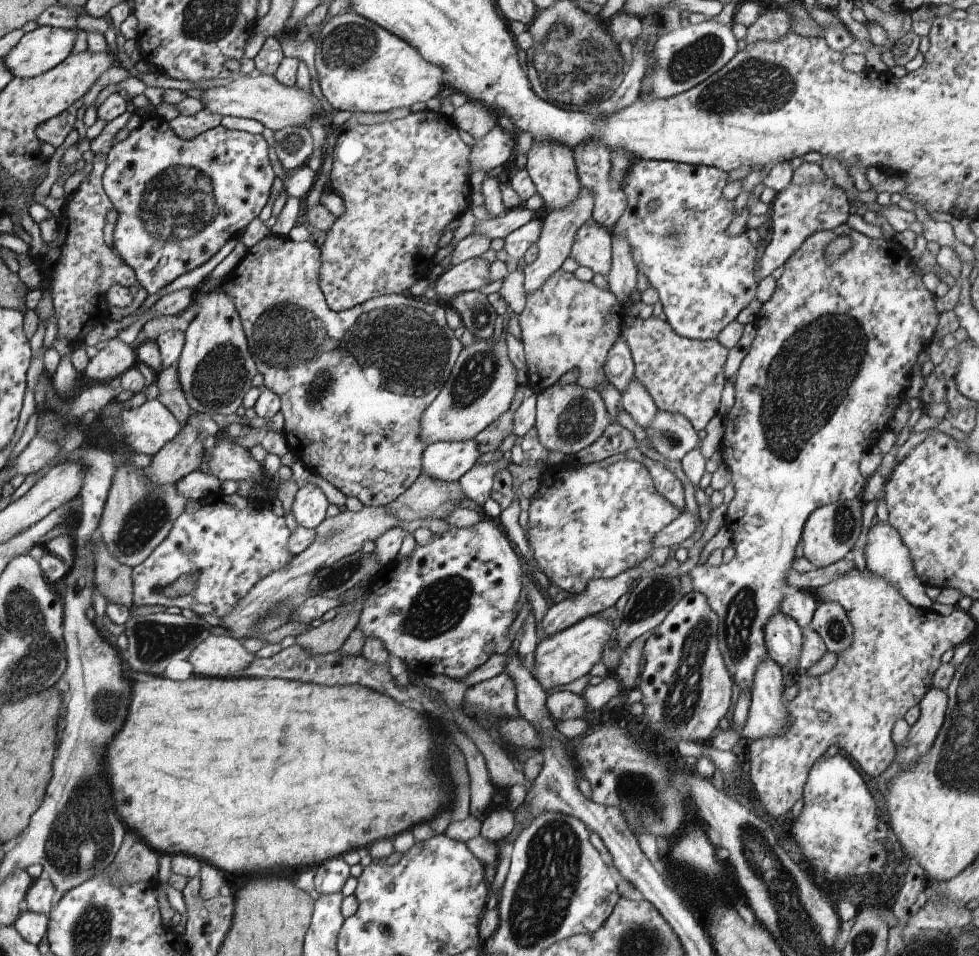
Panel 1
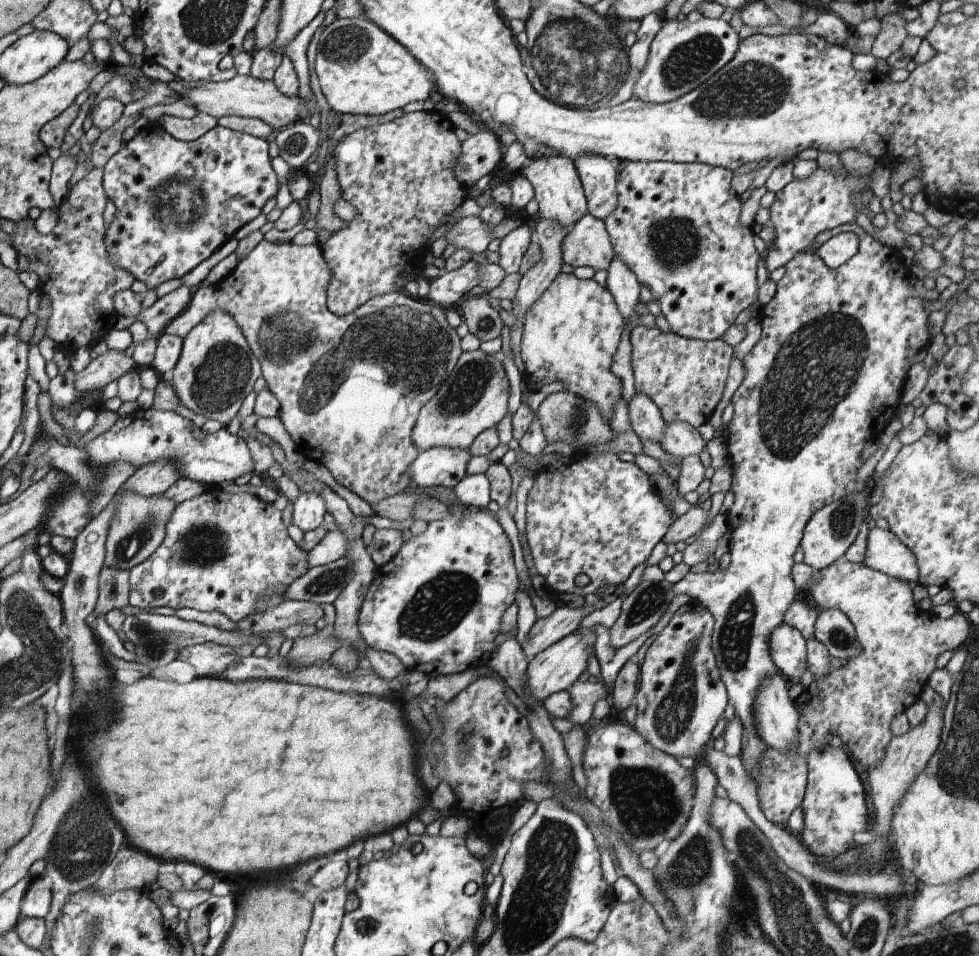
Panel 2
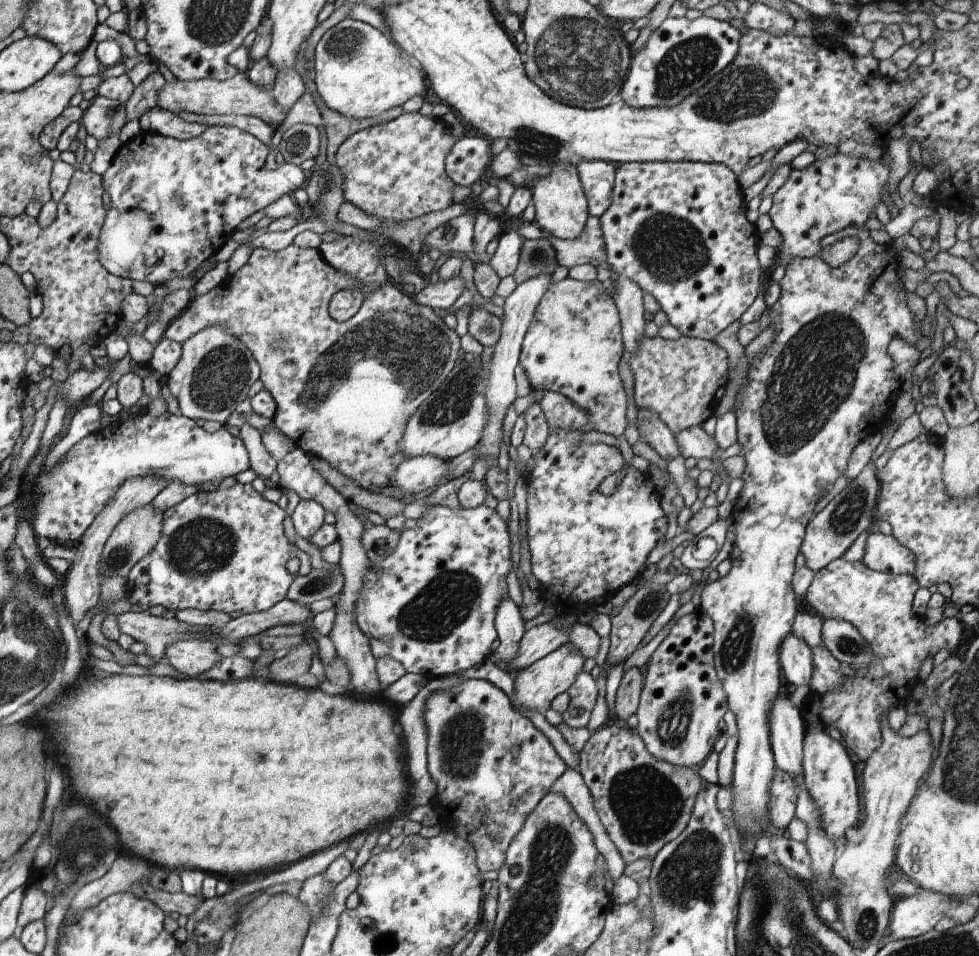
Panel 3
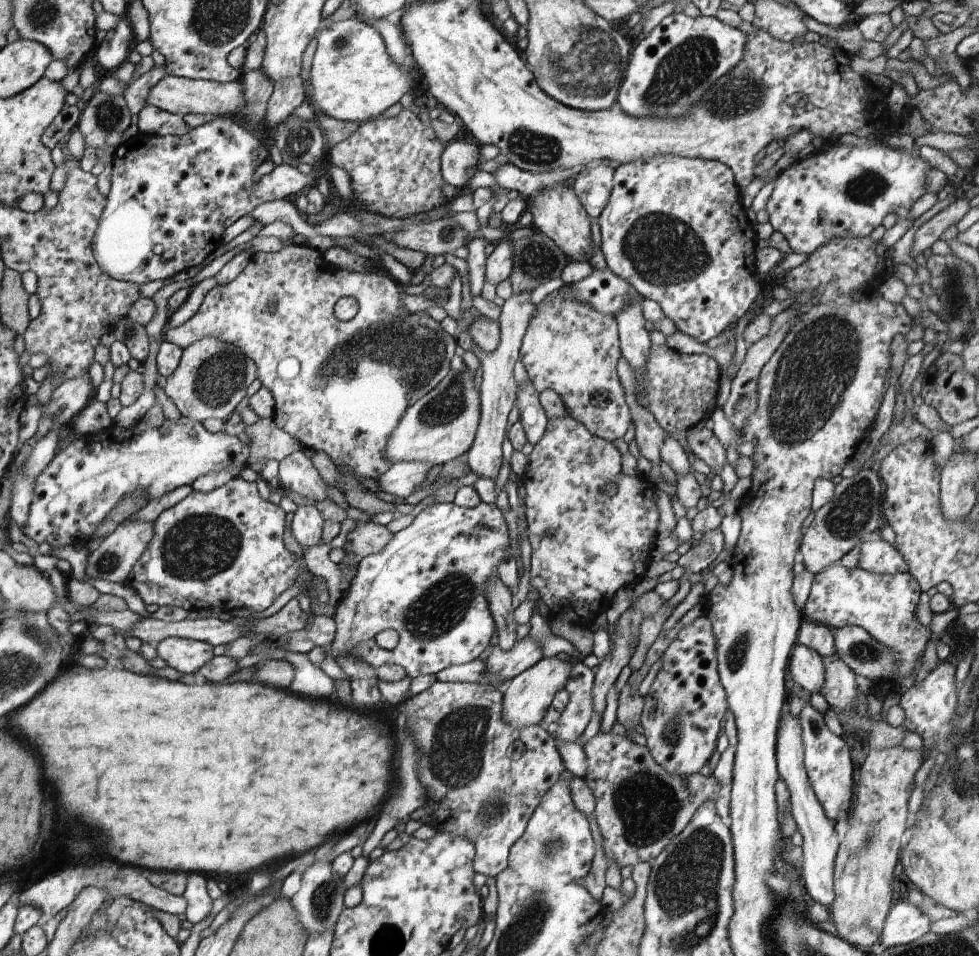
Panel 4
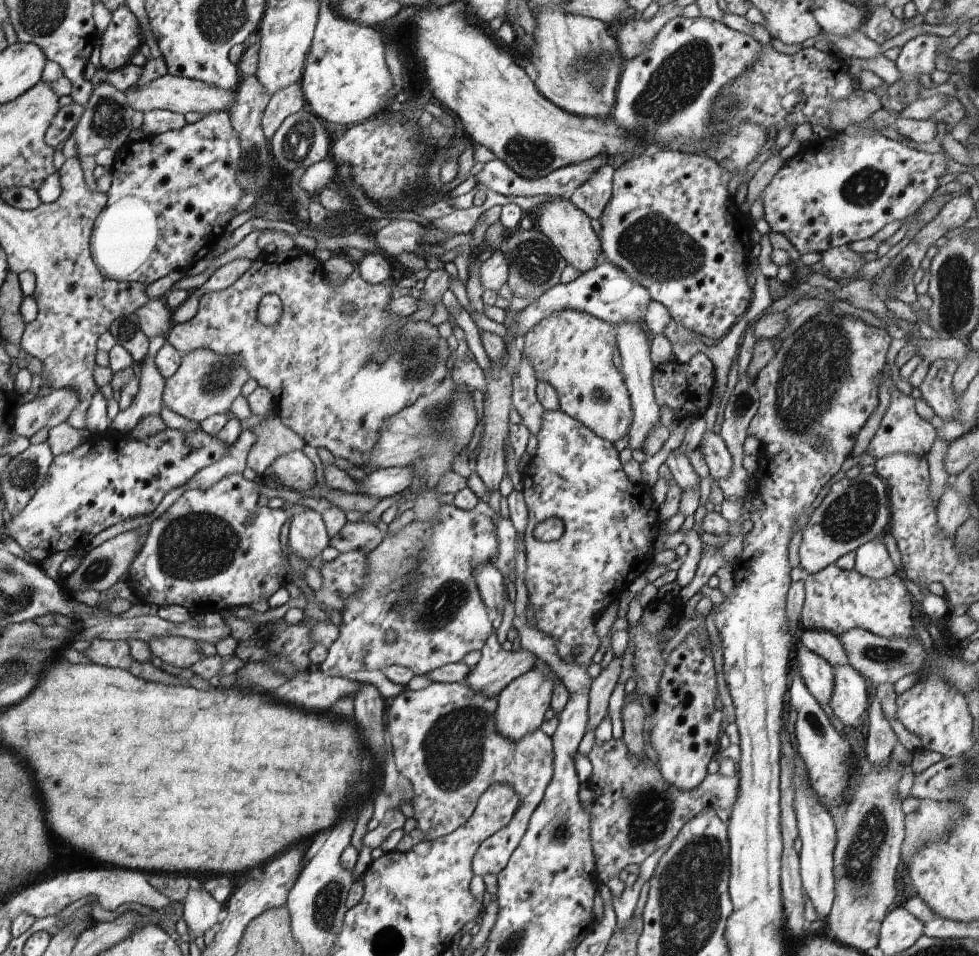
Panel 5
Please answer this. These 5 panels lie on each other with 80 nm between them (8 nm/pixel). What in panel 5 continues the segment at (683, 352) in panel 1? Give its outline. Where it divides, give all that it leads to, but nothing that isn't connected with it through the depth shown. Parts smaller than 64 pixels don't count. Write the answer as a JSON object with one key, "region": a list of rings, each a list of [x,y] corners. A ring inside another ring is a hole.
{"region":[[[699,352],[688,362],[688,364],[678,364],[674,362],[662,362],[655,366],[653,384],[654,395],[658,407],[666,406],[672,412],[671,417],[676,424],[682,419],[702,416],[711,404],[710,398],[713,396],[715,371],[710,358]]]}

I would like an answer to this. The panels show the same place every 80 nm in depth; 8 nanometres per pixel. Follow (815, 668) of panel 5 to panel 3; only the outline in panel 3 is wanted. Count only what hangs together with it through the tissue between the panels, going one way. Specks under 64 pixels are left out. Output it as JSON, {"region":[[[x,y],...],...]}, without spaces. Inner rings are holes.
{"region":[[[792,632],[782,640],[778,654],[784,682],[795,687],[809,685],[813,671],[811,648]]]}

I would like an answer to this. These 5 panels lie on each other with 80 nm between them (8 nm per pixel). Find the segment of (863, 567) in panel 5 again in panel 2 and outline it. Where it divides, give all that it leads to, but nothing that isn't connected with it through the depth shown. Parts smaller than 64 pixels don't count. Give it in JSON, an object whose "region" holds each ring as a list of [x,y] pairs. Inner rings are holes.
{"region":[[[872,525],[863,563],[872,570],[880,571],[892,578],[909,583],[912,589],[920,585],[916,556],[889,528],[882,529]]]}

